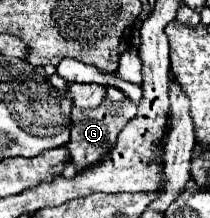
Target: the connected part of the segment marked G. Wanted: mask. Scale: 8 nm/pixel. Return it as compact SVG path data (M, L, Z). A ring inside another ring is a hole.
M110 88L106 96L106 104L100 104L94 110L82 110L82 108L72 108L72 138L68 142L68 150L72 156L72 162L78 172L92 168L100 160L104 160L110 150L116 144L116 138L120 130L136 116L136 104L132 104L120 90Z

